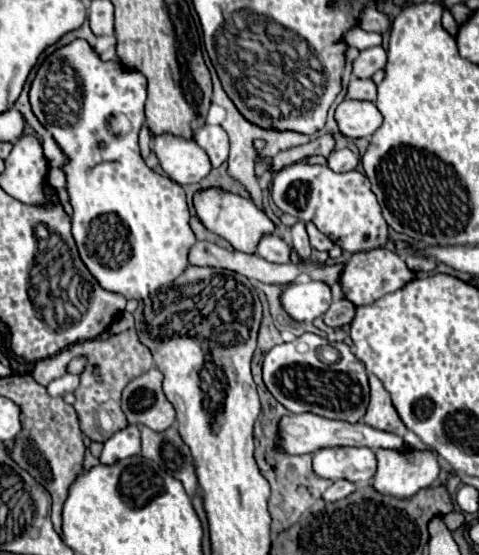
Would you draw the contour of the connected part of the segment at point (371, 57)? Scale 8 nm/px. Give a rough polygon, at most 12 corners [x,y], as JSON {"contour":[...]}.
{"contour":[[382,47],[364,49],[352,63],[352,75],[368,79],[386,65]]}

